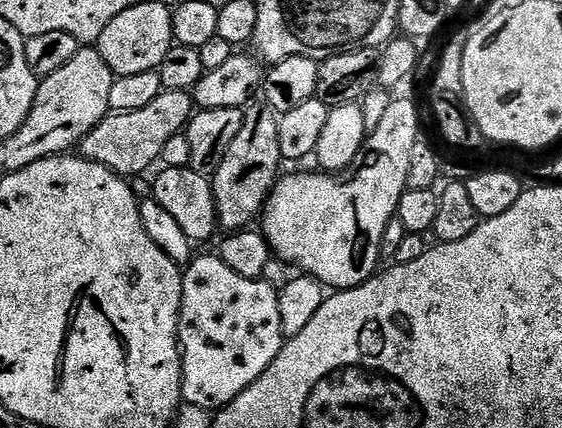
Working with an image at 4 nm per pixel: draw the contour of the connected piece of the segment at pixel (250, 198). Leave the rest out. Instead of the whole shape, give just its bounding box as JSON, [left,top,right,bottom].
[213,103,285,231]

